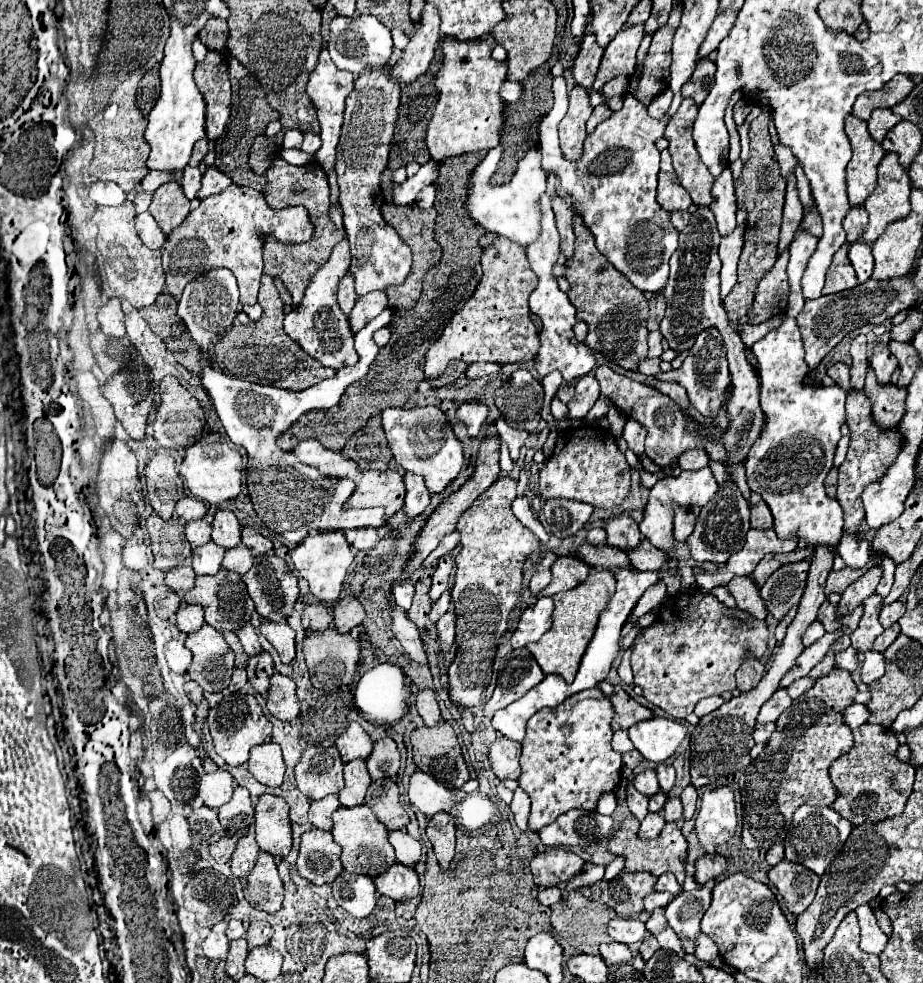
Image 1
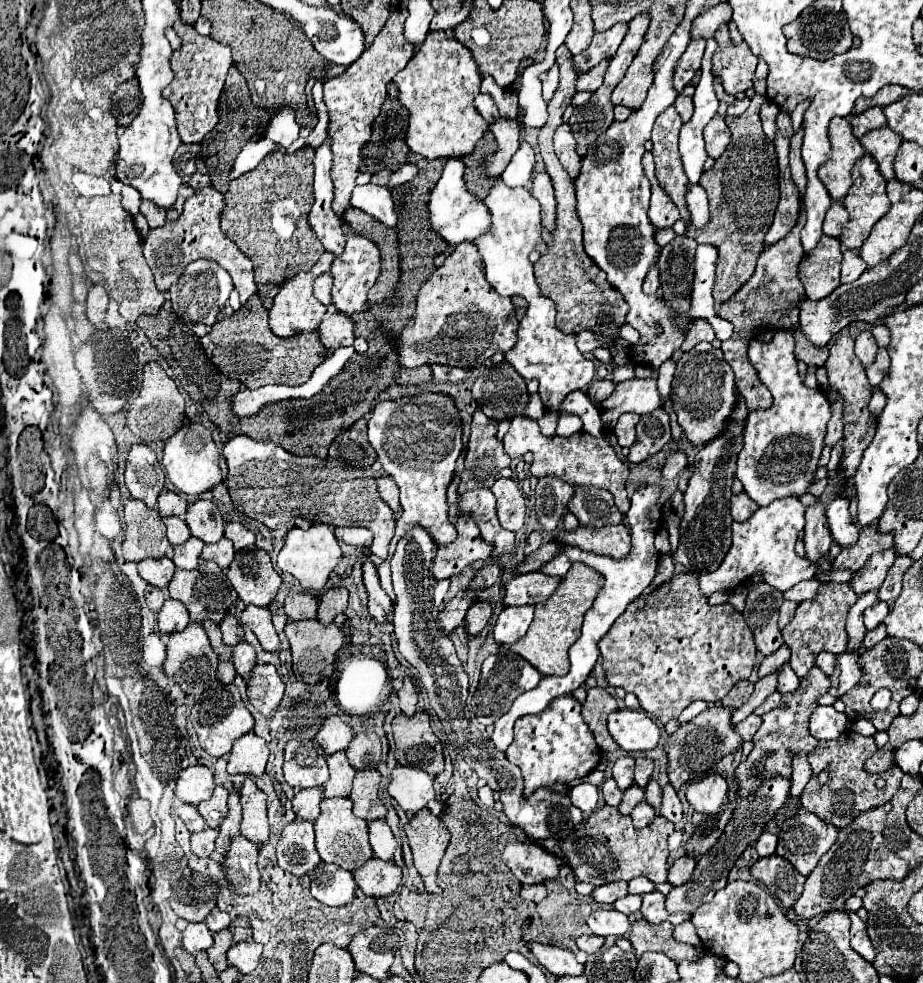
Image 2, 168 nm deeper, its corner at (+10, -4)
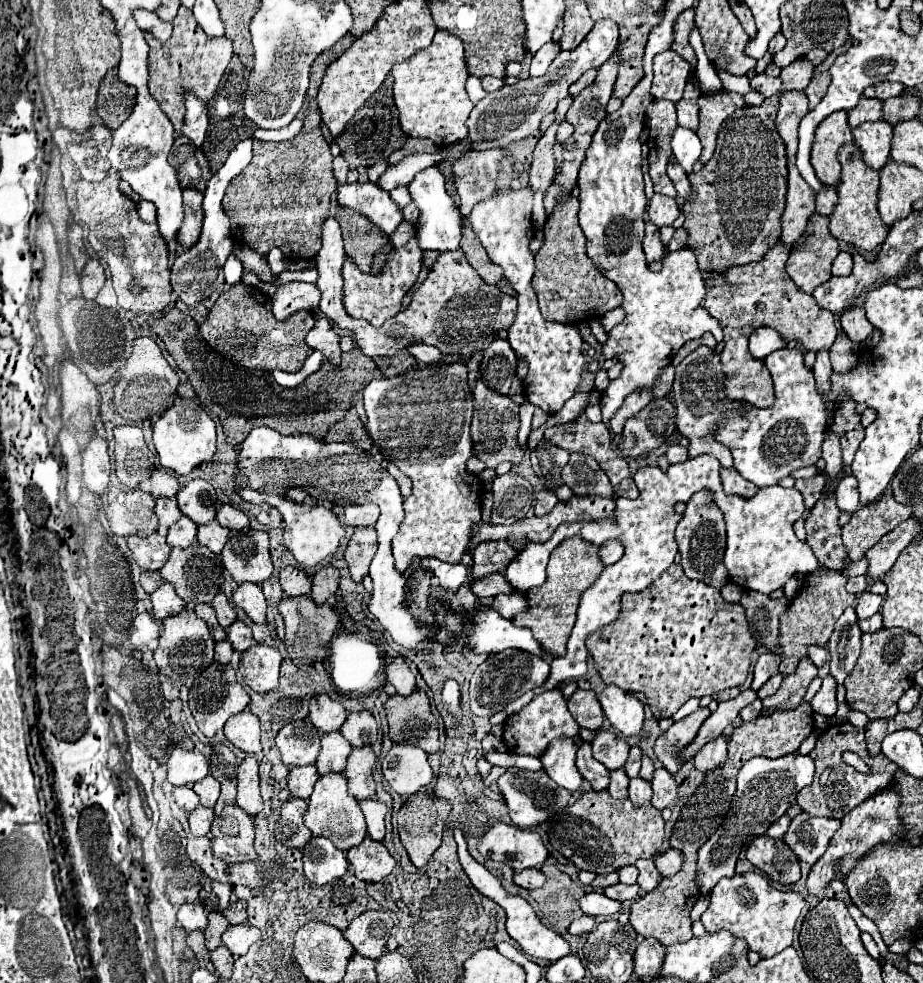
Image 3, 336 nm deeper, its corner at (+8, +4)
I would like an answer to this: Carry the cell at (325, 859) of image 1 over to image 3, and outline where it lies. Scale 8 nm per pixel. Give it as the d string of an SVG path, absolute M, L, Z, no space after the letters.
M290 797L282 805L280 821L276 825L276 839L280 843L284 843L286 847L302 849L310 841L310 837L312 837L312 833L304 825L306 805L308 803L304 799L296 799L296 797Z

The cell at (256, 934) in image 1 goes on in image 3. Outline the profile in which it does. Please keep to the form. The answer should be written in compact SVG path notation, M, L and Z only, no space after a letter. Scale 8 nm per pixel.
M232 901L230 907L222 913L226 917L226 921L230 925L238 925L238 923L246 923L246 903L244 901Z

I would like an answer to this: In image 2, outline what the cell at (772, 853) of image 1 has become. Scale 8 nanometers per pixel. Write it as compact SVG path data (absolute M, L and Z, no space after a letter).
M762 833L758 843L756 843L756 851L760 857L770 857L776 851L776 835L774 833Z

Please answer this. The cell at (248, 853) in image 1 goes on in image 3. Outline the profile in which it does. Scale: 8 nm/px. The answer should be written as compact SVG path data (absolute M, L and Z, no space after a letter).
M216 745L210 753L210 773L220 781L222 793L214 805L216 815L224 809L226 803L234 803L236 799L236 755L230 745Z

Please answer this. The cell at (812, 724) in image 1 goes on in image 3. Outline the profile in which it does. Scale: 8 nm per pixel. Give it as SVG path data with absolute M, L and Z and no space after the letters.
M808 657L800 659L796 671L784 677L780 689L774 695L770 695L762 701L764 703L764 715L768 715L772 709L782 709L782 707L794 709L794 707L798 707L798 703L806 695L806 689L810 685L810 681L816 675L818 675L816 665L812 661L808 661Z

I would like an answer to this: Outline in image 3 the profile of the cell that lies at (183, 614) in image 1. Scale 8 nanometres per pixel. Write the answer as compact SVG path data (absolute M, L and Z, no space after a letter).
M162 583L160 589L150 593L150 601L152 601L152 613L156 619L176 615L176 613L184 611L184 607L186 607L186 603L176 595L176 591L170 583Z

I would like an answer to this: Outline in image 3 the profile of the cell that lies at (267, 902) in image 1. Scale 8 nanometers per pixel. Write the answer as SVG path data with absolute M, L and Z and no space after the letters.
M226 805L220 817L214 817L214 855L228 863L240 861L258 861L258 855L252 847L254 827L252 817L248 817L240 807Z

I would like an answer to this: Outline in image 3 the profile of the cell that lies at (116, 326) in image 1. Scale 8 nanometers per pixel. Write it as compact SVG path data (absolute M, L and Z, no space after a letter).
M90 259L80 273L80 291L82 291L82 295L86 299L94 299L98 295L98 291L102 289L104 281L106 281L104 267L96 259Z

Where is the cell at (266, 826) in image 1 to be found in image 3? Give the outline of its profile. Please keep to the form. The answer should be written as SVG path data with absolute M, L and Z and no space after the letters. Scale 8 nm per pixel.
M248 755L238 767L238 795L236 805L242 807L250 817L262 811L262 795L258 787L258 761L256 757Z

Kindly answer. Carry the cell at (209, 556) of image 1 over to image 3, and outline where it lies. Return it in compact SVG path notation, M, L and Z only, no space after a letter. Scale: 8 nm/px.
M182 515L170 529L168 529L168 535L166 535L168 543L172 547L190 547L194 541L196 541L196 525L186 517Z

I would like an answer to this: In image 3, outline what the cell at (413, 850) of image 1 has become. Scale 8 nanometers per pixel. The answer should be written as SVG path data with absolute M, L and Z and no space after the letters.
M376 797L374 799L360 799L360 809L366 817L366 827L368 827L368 835L374 841L384 841L386 829L384 829L384 815L386 815L386 805L380 803Z

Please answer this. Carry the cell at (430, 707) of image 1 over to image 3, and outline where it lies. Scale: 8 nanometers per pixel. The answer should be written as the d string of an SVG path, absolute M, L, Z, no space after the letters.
M396 657L386 665L386 679L396 687L400 695L410 695L416 689L414 675L404 657Z

